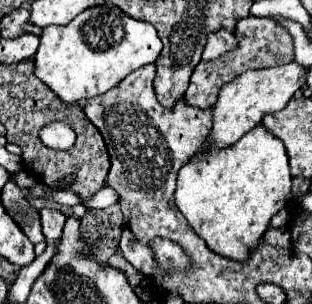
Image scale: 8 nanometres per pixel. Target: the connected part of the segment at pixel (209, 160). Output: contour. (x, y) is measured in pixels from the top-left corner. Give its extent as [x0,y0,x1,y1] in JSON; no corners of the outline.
[176,126,290,262]

